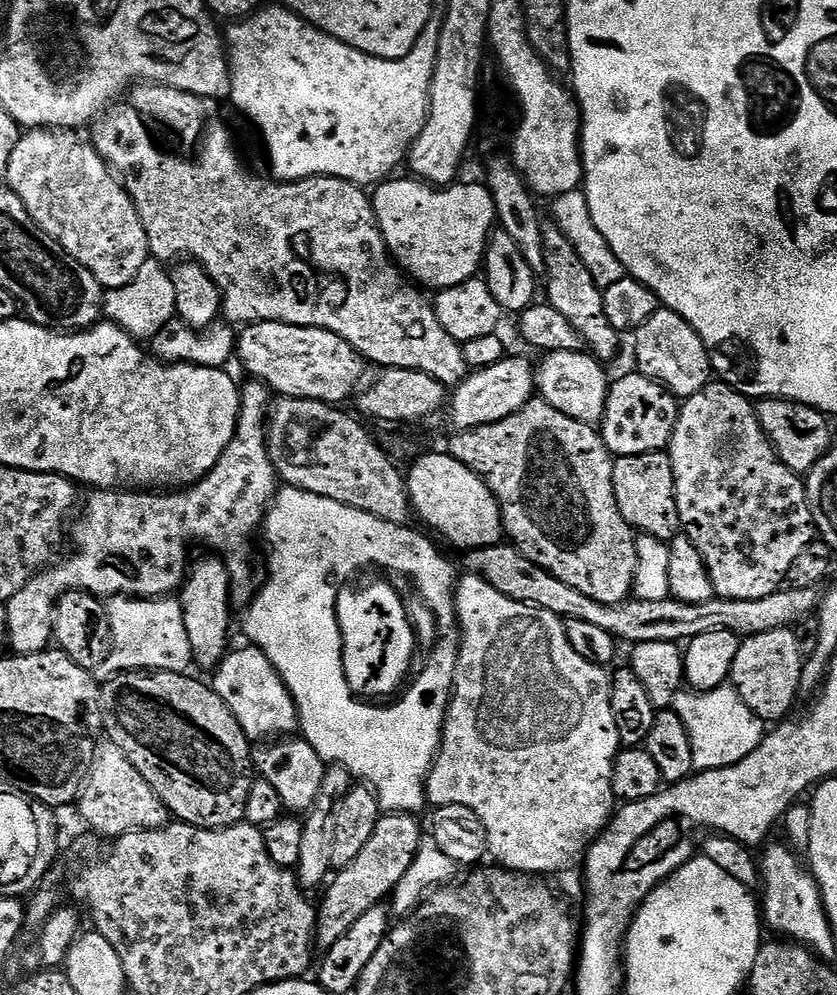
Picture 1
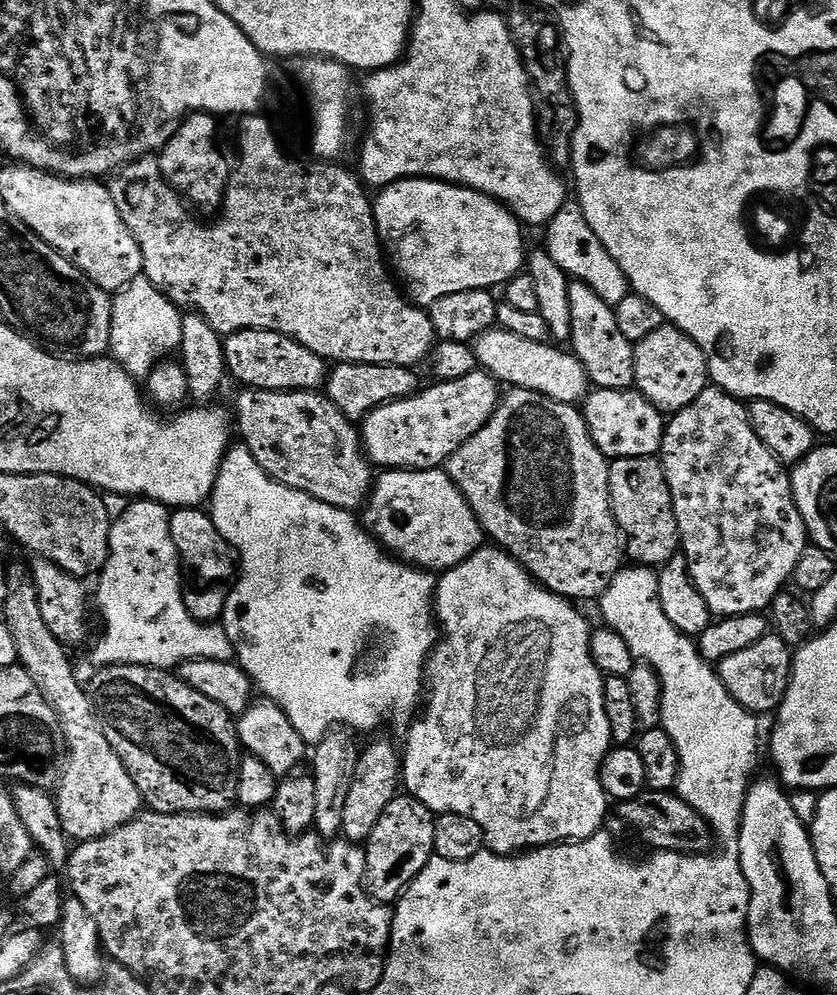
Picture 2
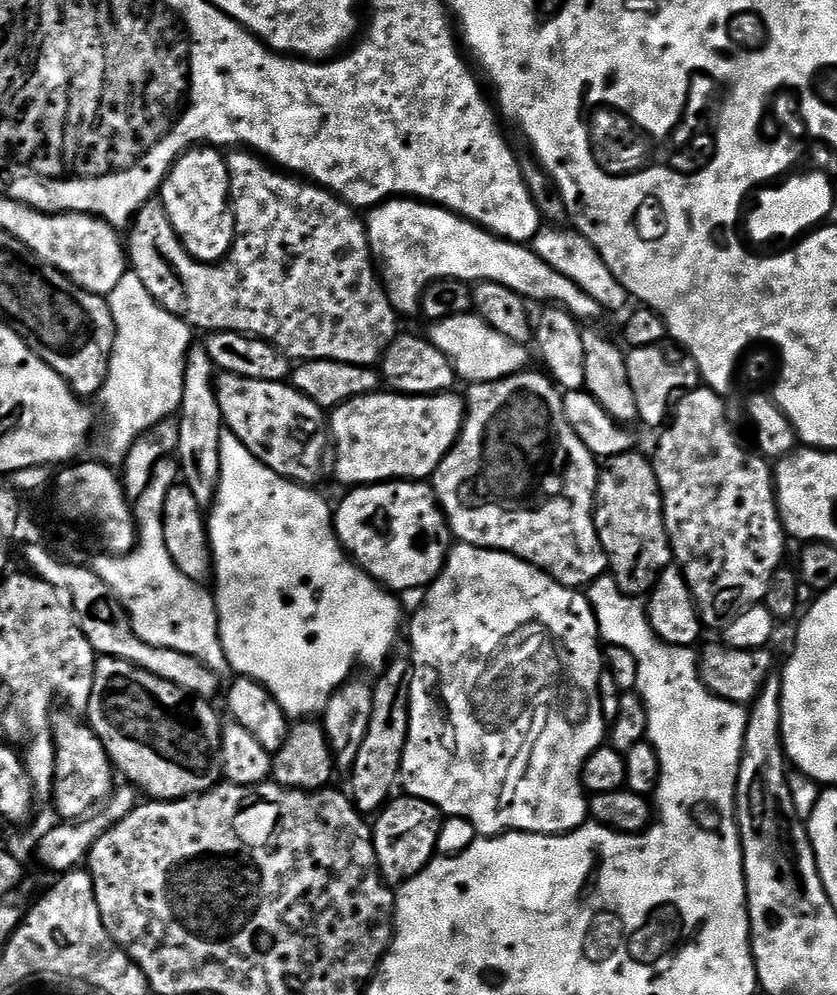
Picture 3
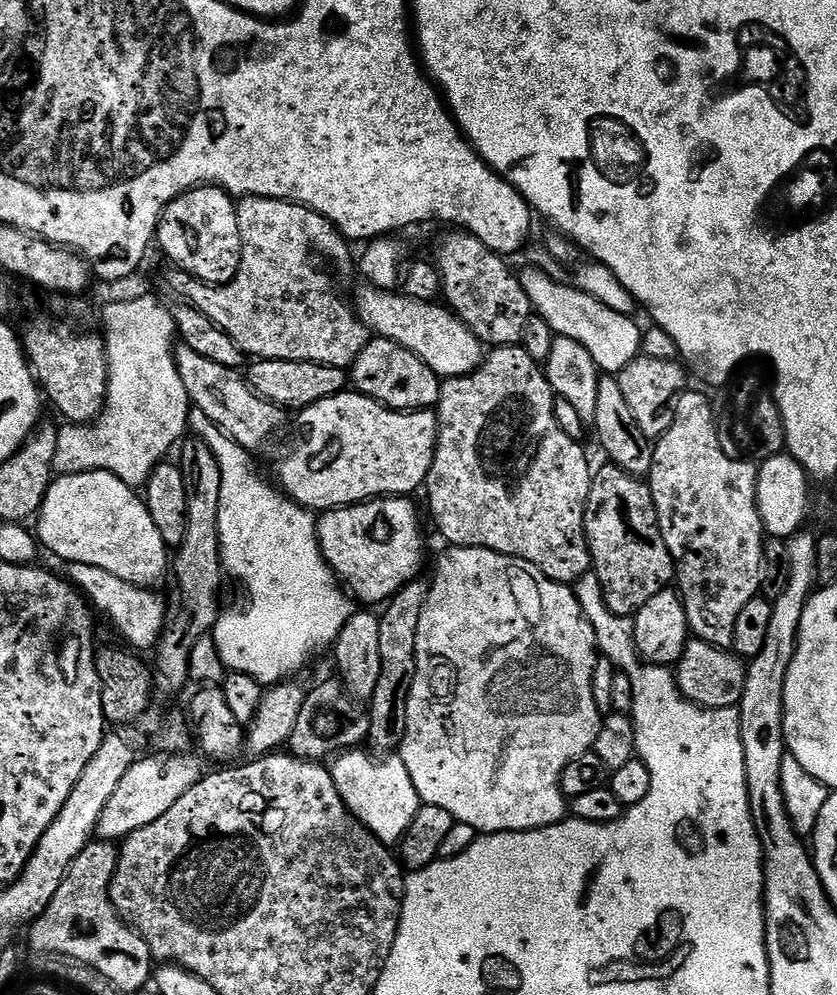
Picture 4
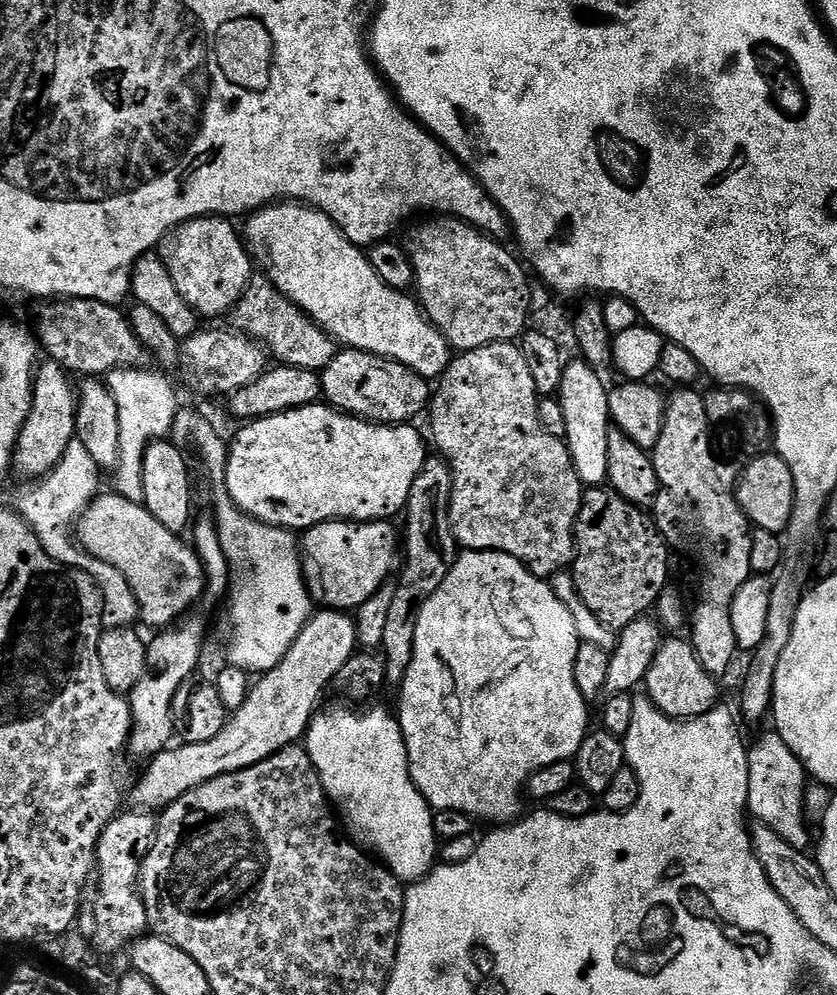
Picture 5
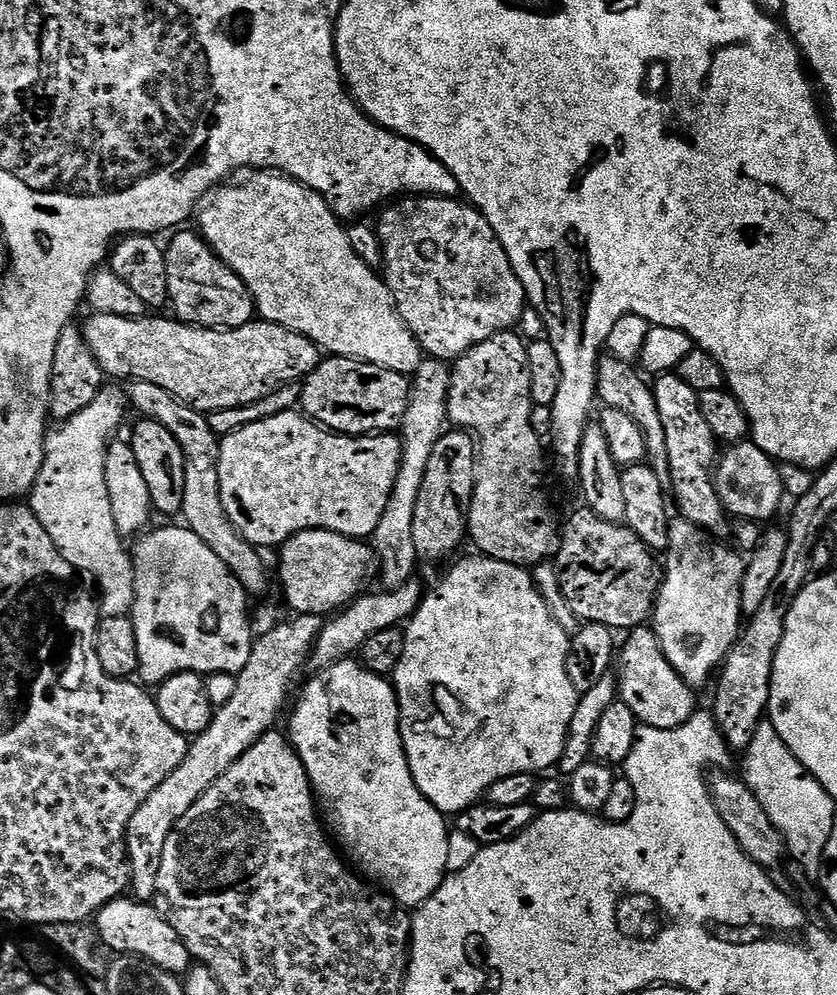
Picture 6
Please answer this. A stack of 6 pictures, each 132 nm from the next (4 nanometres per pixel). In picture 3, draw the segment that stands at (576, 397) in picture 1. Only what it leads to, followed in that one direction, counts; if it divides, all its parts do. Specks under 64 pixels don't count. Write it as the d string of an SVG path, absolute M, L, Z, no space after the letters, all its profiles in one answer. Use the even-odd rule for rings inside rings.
M472 312L437 320L429 328L432 329L426 332L427 340L438 346L438 350L442 350L446 358L450 358L457 377L461 381L468 380L469 385L501 380L523 372L529 367L529 349L525 345L506 338L506 334L498 334L498 330L491 328L482 317Z

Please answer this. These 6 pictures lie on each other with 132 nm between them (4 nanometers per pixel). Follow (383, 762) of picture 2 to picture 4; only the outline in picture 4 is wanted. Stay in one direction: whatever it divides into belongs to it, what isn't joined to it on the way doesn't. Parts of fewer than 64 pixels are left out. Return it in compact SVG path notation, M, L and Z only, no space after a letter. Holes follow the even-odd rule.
M427 579L412 580L402 590L398 590L398 594L394 594L379 613L378 643L382 654L382 672L378 674L378 686L374 690L368 708L370 734L366 741L367 747L376 754L395 753L406 734L406 706L416 673L418 618L422 618L424 599L428 597L429 587Z

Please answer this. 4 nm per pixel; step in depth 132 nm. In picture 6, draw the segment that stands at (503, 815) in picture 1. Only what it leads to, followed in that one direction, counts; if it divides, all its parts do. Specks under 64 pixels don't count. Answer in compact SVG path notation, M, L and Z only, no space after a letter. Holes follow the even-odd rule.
M471 554L460 560L444 576L444 581L421 599L420 606L411 620L407 621L404 641L406 650L402 650L402 658L390 680L396 690L396 701L400 704L400 733L406 750L406 758L410 766L410 774L422 790L422 794L445 814L459 814L471 808L487 793L488 788L498 778L506 778L510 774L530 772L540 774L543 768L559 765L564 754L566 734L570 730L570 722L574 718L574 710L580 701L574 690L574 682L570 682L570 674L566 674L566 654L568 653L569 633L552 617L548 604L544 601L545 593L537 588L533 573L527 567L501 560L492 560L483 554Z

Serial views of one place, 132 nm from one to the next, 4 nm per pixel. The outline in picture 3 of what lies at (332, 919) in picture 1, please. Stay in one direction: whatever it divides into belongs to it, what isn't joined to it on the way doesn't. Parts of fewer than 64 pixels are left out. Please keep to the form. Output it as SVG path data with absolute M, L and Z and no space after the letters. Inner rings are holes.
M400 794L388 801L375 820L371 825L372 841L385 884L405 884L410 878L418 875L437 855L436 835L440 833L442 813L430 802L417 796Z

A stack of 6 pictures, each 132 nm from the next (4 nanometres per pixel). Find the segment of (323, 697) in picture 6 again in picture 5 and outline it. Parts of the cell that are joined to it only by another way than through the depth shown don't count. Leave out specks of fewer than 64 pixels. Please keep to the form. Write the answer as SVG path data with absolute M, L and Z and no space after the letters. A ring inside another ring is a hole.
M326 708L313 716L306 733L306 747L324 793L328 795L333 809L342 821L343 831L353 844L379 858L383 867L393 872L401 882L424 879L438 860L438 841L432 821L434 809L428 799L416 789L416 783L408 773L408 751L404 745L399 719L393 713L391 716L384 708L372 708L369 712Z

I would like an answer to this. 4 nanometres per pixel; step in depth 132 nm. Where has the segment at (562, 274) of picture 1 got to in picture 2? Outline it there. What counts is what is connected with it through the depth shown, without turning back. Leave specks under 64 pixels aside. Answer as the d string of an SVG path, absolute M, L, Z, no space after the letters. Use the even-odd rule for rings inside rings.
M573 282L570 286L570 330L570 351L580 359L589 381L596 388L622 390L635 385L635 347L622 335L615 307L602 302L602 298L598 298L598 294L594 294L594 290L585 284Z

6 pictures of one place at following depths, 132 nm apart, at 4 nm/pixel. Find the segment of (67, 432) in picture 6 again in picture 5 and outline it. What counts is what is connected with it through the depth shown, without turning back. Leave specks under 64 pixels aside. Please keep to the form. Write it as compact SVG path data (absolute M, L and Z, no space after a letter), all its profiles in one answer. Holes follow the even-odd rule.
M80 439L70 442L66 452L58 464L47 475L43 476L30 490L26 491L18 500L16 510L20 516L35 530L36 536L43 544L43 548L56 561L67 565L81 567L94 575L97 587L102 597L101 625L107 628L131 627L138 618L136 596L129 588L126 578L116 567L109 563L97 560L95 557L83 556L83 553L74 548L75 541L71 540L70 532L75 529L81 514L95 500L98 489L100 469L92 459L86 446ZM84 558L83 561L80 561Z

